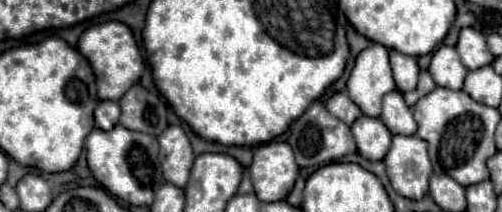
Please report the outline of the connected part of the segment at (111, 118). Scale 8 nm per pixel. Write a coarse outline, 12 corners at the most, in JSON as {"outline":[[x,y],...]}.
{"outline":[[99,102],[95,126],[111,130],[119,122],[117,102]]}

